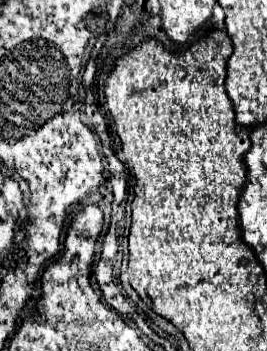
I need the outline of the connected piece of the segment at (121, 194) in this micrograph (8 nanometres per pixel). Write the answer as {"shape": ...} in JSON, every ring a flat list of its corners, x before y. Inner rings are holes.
{"shape":[[109,176,109,182,113,186,113,204,121,204,125,198,125,176]]}

